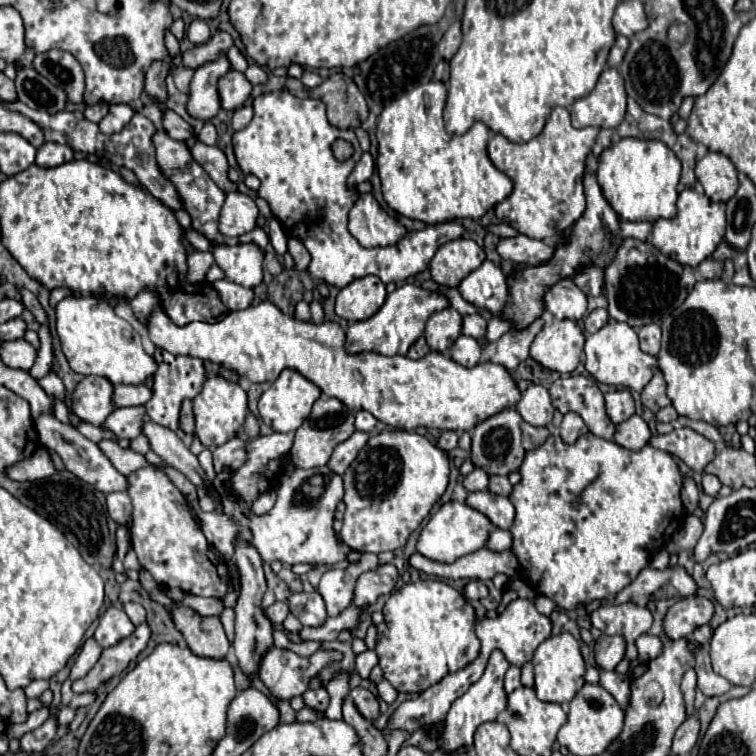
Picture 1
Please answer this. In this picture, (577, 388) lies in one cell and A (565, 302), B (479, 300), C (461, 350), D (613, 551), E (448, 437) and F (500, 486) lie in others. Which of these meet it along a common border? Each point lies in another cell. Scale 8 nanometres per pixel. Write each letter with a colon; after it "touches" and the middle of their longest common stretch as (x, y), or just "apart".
A: apart
B: apart
C: apart
D: touches (600, 436)
E: apart
F: apart

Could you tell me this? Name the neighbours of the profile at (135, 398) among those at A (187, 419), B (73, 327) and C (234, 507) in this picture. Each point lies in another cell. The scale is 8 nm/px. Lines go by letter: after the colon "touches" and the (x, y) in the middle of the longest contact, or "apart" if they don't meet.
A: apart
B: touches (131, 384)
C: apart

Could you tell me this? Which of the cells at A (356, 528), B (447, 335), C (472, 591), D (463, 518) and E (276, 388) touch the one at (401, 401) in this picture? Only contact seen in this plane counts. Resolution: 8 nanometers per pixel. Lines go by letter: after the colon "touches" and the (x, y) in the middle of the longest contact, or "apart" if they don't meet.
A: touches (405, 429)
B: touches (439, 352)
C: apart
D: apart
E: touches (302, 375)

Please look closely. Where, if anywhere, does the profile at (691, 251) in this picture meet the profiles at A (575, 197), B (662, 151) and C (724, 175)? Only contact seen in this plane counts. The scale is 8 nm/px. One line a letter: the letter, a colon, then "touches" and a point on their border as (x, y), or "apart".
A: apart
B: touches (676, 210)
C: touches (709, 198)

